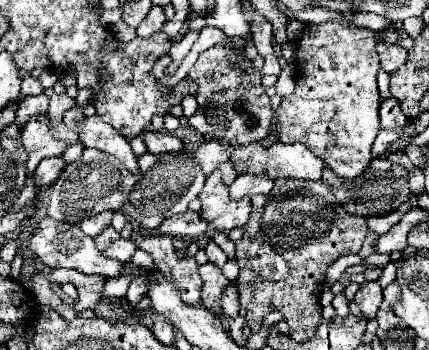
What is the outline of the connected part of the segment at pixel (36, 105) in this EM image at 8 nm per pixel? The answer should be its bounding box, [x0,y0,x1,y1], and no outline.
[17,94,49,126]

